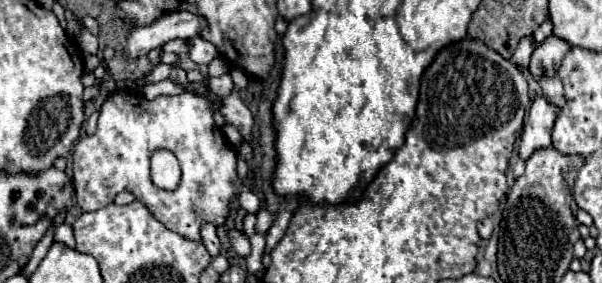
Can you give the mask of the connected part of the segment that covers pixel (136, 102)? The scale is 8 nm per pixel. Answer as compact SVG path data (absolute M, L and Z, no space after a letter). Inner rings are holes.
M116 89L100 107L98 127L94 135L82 137L74 145L74 167L76 167L76 201L82 211L96 211L114 201L120 191L130 191L138 201L142 201L168 229L176 231L178 235L202 241L200 227L204 223L212 223L216 227L224 225L230 215L230 201L238 195L242 183L236 175L236 149L228 145L224 133L216 127L210 103L194 93L182 93L174 97L156 97L148 101L140 91L132 89ZM156 149L172 151L182 167L180 187L176 191L158 189L150 181L150 157Z

